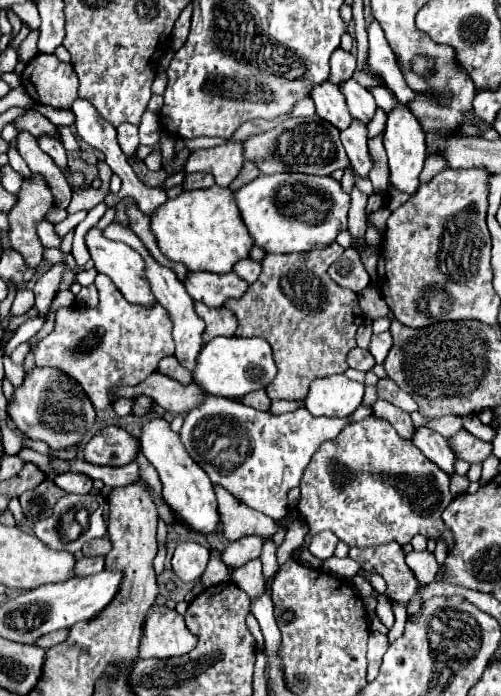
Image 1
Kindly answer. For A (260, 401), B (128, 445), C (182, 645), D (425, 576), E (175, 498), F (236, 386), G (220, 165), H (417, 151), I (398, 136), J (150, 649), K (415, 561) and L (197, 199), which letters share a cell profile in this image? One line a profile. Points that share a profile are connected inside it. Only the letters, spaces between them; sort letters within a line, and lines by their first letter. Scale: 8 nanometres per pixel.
A
B
C J
D K
E
F
G
H I
L

